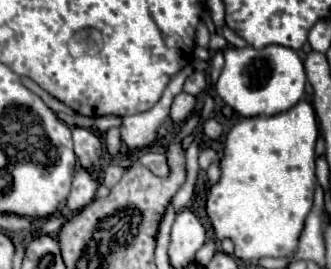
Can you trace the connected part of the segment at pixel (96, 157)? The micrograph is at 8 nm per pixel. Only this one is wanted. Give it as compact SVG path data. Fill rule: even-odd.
M74 128L72 136L74 136L74 152L80 160L80 166L88 170L94 178L98 178L102 172L102 150L104 150L100 136L94 130L86 128Z

